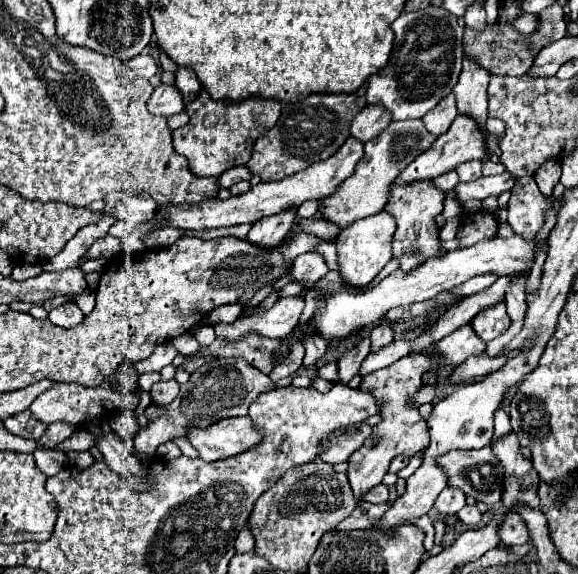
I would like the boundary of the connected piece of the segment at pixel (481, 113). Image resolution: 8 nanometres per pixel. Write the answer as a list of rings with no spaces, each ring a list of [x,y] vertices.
[[[465,57],[459,81],[453,87],[453,95],[457,99],[459,115],[471,117],[485,139],[487,139],[487,129],[485,129],[487,85],[489,85],[489,73],[483,67],[477,67],[477,63],[473,63],[469,57]]]

